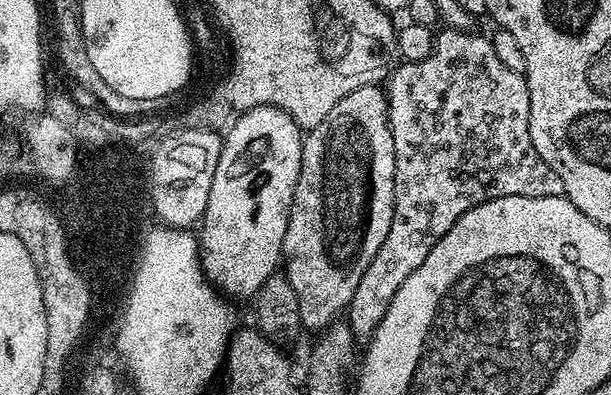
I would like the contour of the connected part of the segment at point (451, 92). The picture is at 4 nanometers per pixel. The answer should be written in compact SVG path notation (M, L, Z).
M440 29L435 34L433 52L429 52L429 56L425 56L425 60L400 61L385 79L387 119L391 125L393 152L395 153L395 215L393 216L393 224L389 224L389 236L385 236L385 242L381 244L381 248L377 248L377 256L373 256L369 268L365 268L365 276L361 276L361 284L357 284L357 292L353 292L353 300L345 311L345 321L355 334L356 339L370 339L377 324L381 324L381 316L385 316L393 296L397 294L397 288L401 288L401 284L405 284L405 280L409 280L413 271L421 268L421 263L424 262L425 256L429 256L433 244L437 244L437 240L441 240L441 236L445 236L449 232L449 228L453 228L453 224L457 224L457 220L461 216L465 216L465 212L469 212L474 206L480 206L489 200L497 200L505 196L557 198L563 194L561 176L557 176L557 172L553 172L553 168L549 168L549 164L545 164L545 160L541 160L541 156L537 156L537 148L533 148L533 140L529 136L529 88L526 77L523 74L513 72L506 64L501 64L497 52L493 52L490 37L484 36L482 38L481 35L475 33L471 30Z

